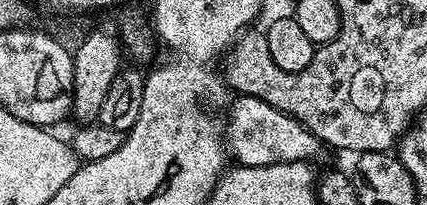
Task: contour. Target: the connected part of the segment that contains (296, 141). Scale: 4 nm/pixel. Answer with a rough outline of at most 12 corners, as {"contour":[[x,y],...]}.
{"contour":[[238,95],[227,152],[240,166],[312,161],[321,141],[293,116]]}

